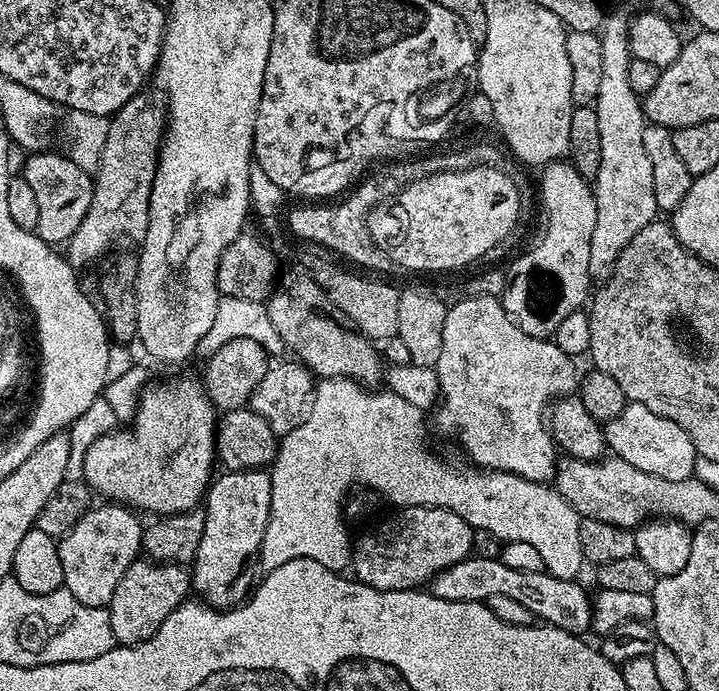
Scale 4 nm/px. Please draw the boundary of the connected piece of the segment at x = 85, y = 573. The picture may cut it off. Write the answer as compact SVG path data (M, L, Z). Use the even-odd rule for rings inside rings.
M115 502L93 506L70 530L58 540L58 558L62 558L64 587L86 606L107 609L122 574L142 552L145 525L140 524L141 517L133 509ZM137 516L137 517L136 517Z

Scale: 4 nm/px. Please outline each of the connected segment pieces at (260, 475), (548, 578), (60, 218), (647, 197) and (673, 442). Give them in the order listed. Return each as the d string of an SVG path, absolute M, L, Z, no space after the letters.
M251 468L241 472L224 470L221 473L221 476L219 473L209 483L206 493L206 503L202 508L206 518L206 530L202 530L202 542L198 542L196 559L190 565L190 584L195 595L208 607L227 610L245 603L257 583L258 557L262 546L262 538L266 534L266 526L270 518L272 478L267 471L259 468Z
M469 556L467 560L458 562L446 570L442 570L433 580L430 581L430 591L438 598L446 598L450 602L474 602L475 600L486 602L490 598L495 598L502 594L505 598L515 598L521 606L526 606L536 615L537 621L553 628L561 628L567 632L577 634L587 633L592 627L592 602L593 597L584 593L584 588L576 580L567 580L550 575L547 570L542 572L531 572L530 570L513 570L511 566L506 566L499 560L490 558L478 558Z
M41 150L25 155L22 175L35 195L38 205L38 226L34 229L46 243L53 246L63 245L72 237L74 230L82 226L86 210L90 210L92 201L93 177L82 170L67 154L60 156L56 152Z
M609 11L598 32L602 42L602 83L594 107L602 137L602 166L598 166L594 181L596 221L590 238L590 275L596 282L608 279L618 254L622 254L630 238L658 216L654 202L654 170L650 167L646 146L642 146L646 117L641 97L630 90L628 81L628 67L634 58L628 41L629 23L630 16L626 13Z
M629 402L622 414L618 414L618 418L603 425L603 430L607 451L615 459L630 462L630 466L658 478L693 479L696 471L696 447L694 442L690 442L690 434L686 434L686 430L682 430L678 422L670 422L670 418L662 418L662 414L646 410L646 406Z

